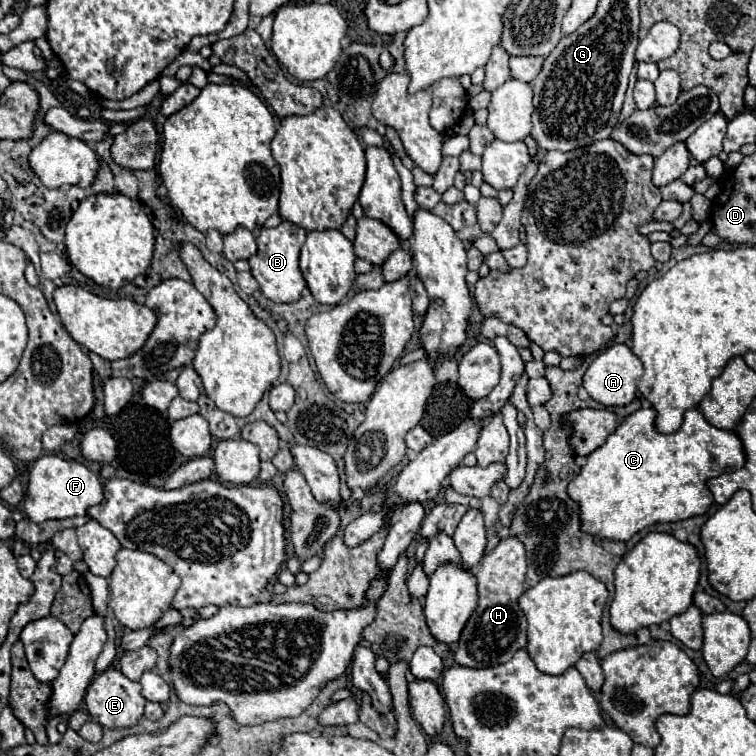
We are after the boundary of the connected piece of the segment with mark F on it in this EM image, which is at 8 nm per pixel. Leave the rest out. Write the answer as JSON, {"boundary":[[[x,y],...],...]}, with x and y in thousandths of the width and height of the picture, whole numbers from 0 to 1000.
{"boundary":[[[57,601],[38,624],[30,672],[38,688],[60,690],[60,688],[83,688],[94,683],[112,683],[115,672],[134,667],[134,661],[136,661],[136,643],[126,624],[120,624],[115,616],[99,608],[89,608],[73,601]]]}

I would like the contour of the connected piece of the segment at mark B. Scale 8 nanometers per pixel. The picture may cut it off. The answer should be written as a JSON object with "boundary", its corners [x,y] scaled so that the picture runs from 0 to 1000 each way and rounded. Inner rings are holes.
{"boundary":[[[374,291],[369,299],[364,302],[345,302],[345,307],[340,310],[340,336],[329,344],[332,349],[332,360],[337,365],[337,370],[343,373],[343,381],[348,386],[351,394],[361,397],[361,399],[393,399],[398,394],[401,381],[406,378],[398,357],[396,357],[396,331],[403,320],[406,304],[401,304],[398,299]]]}

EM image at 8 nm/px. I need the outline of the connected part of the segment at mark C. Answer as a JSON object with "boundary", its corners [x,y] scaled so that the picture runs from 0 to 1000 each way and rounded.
{"boundary":[[[848,540],[829,550],[803,585],[779,601],[776,614],[753,638],[753,656],[769,669],[769,696],[776,706],[808,714],[832,714],[861,693],[896,690],[933,680],[943,667],[935,635],[985,616],[985,595],[975,571],[940,563],[925,540],[909,542],[903,563],[890,574],[874,574],[866,566],[866,553],[869,548],[864,540]]]}

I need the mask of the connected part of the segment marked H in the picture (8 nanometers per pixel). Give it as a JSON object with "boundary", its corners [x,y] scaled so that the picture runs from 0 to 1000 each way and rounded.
{"boundary":[[[673,709],[657,720],[652,730],[639,735],[636,751],[631,754],[634,770],[634,799],[623,812],[615,833],[610,836],[607,854],[602,860],[602,876],[618,884],[647,884],[668,878],[679,865],[697,854],[697,823],[684,799],[687,788],[694,783],[694,757],[697,757],[697,730],[687,712]]]}

